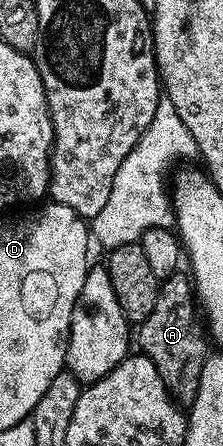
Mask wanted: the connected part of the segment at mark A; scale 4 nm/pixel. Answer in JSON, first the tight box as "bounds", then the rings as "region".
{"bounds":[135,271,207,406],"region":[[[178,271],[160,282],[155,299],[155,311],[140,322],[135,333],[135,345],[151,363],[155,363],[155,371],[169,388],[169,396],[182,406],[192,406],[195,395],[199,391],[199,379],[203,375],[203,367],[207,350],[207,329],[199,316],[199,305],[195,300],[192,280]]]}

